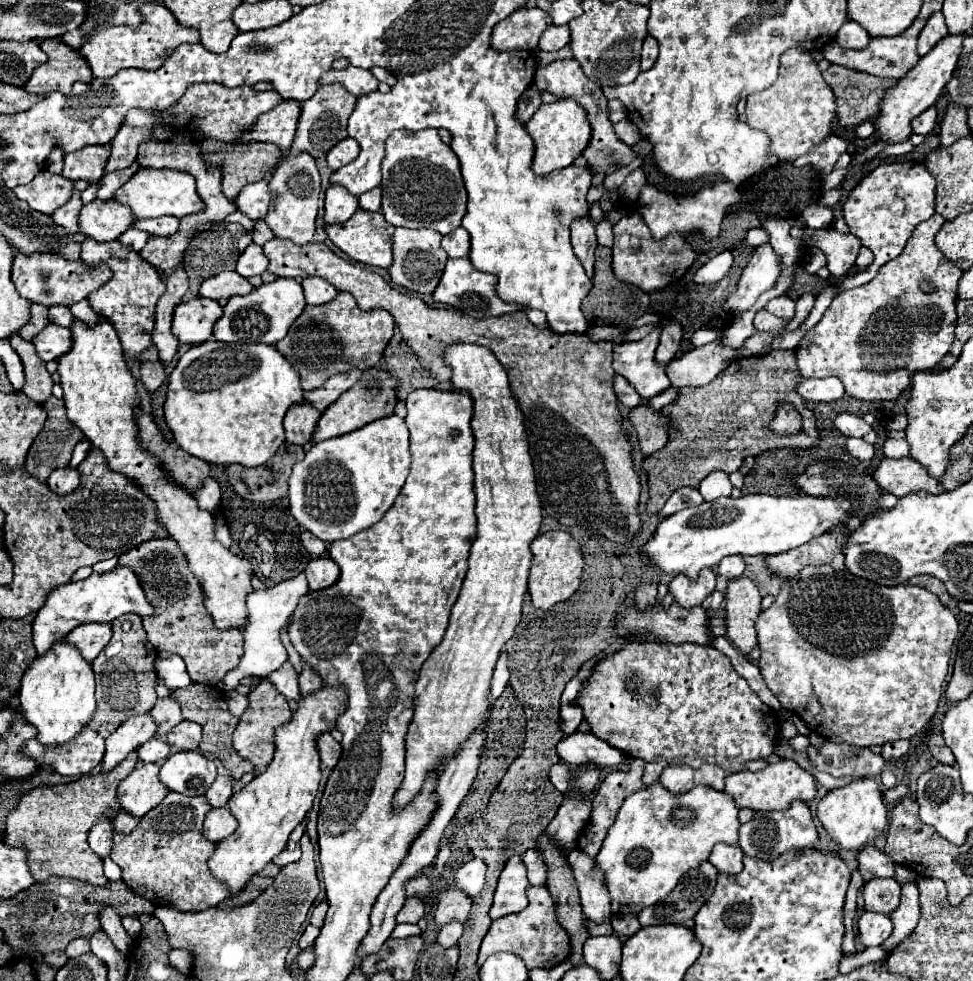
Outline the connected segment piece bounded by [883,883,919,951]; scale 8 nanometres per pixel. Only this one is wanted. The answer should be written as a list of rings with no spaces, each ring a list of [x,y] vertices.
[[[915,883],[901,885],[901,903],[899,907],[889,915],[895,929],[891,937],[883,943],[885,949],[895,949],[917,925],[919,921],[919,889]]]

